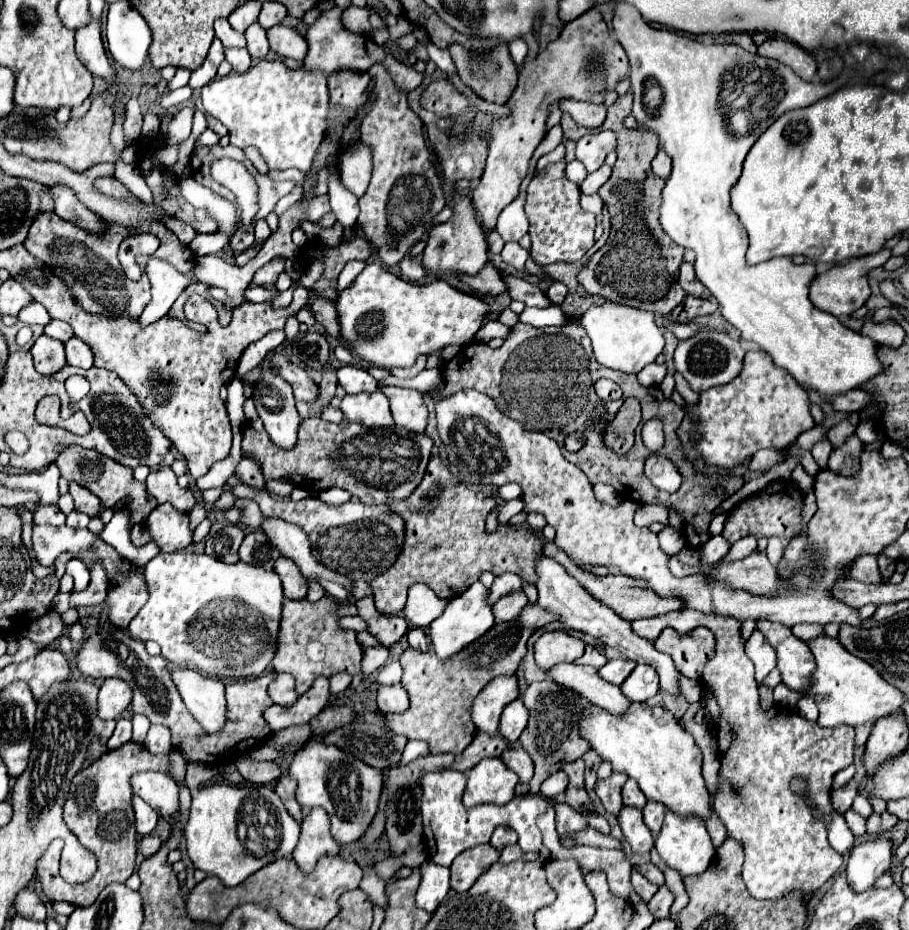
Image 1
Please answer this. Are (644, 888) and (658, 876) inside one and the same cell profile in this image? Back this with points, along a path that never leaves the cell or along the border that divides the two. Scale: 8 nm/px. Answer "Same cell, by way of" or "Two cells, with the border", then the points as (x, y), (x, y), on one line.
Two cells, with the border (635, 867), (640, 875), (643, 875), (648, 881), (651, 881), (659, 888)

